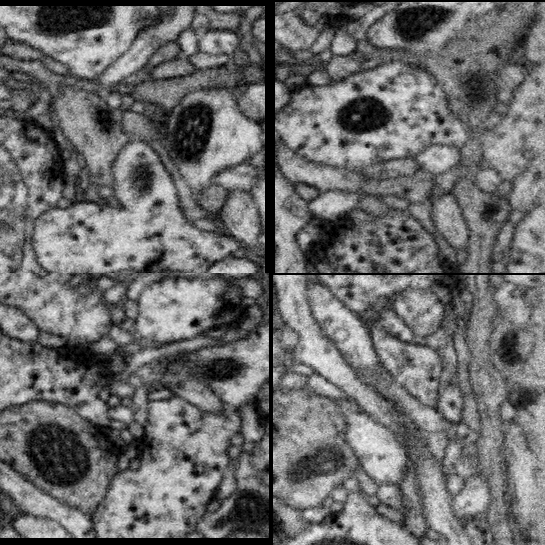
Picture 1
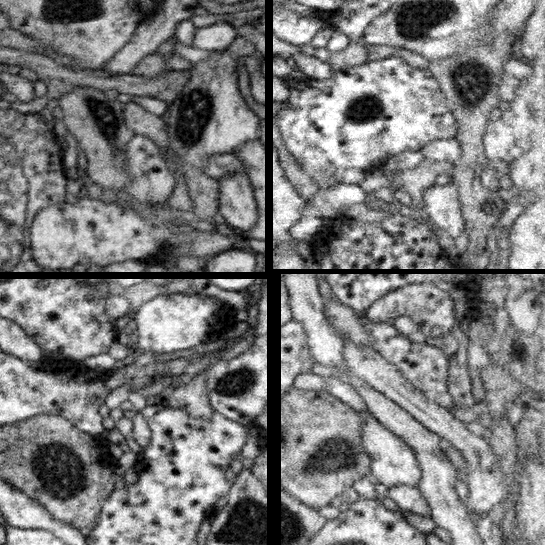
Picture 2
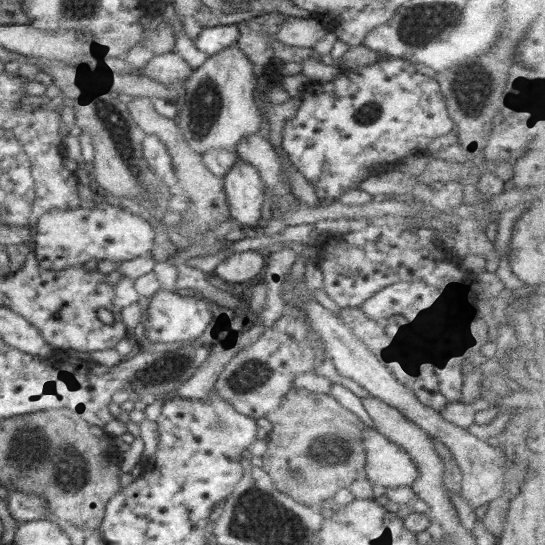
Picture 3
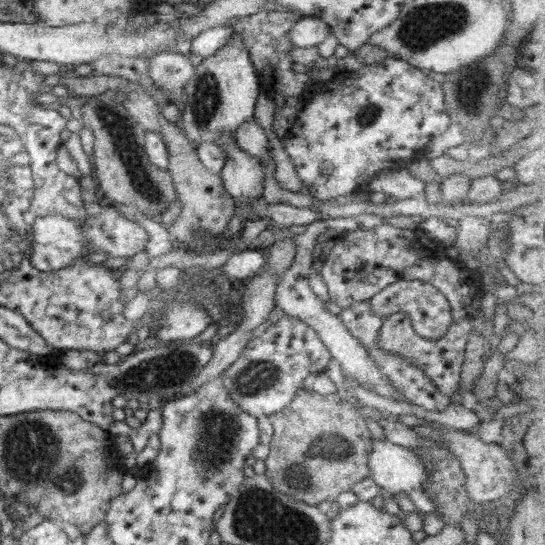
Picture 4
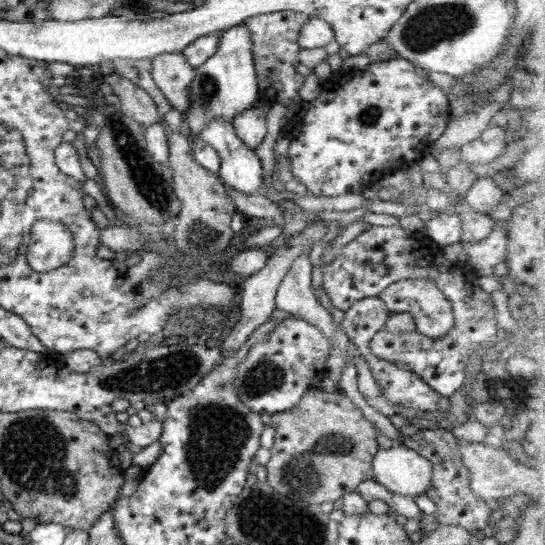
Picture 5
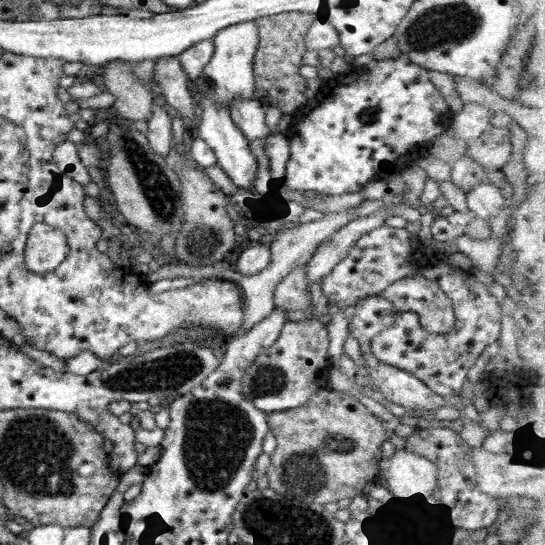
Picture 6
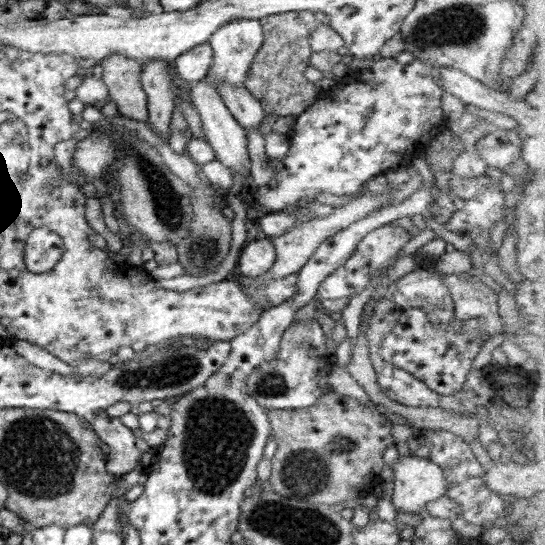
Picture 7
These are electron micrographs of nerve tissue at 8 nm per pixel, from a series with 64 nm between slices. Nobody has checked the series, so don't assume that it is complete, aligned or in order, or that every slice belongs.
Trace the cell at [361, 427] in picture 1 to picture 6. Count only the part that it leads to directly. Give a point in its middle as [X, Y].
[411, 478]

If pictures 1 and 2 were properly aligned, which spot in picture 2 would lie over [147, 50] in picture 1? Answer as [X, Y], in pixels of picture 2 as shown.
[147, 44]

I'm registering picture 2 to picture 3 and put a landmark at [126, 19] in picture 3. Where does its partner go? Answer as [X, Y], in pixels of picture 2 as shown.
[118, 18]

